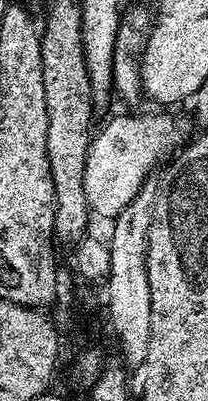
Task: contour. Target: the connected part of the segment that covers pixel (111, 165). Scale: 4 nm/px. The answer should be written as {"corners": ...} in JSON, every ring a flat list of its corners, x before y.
{"corners":[[161,113,165,114,121,114,90,137,87,168,83,168,83,190,87,192,90,211,96,217,98,214,106,220,117,218,150,181,152,174,149,173,186,141,184,124,172,118,169,115,172,113]]}

